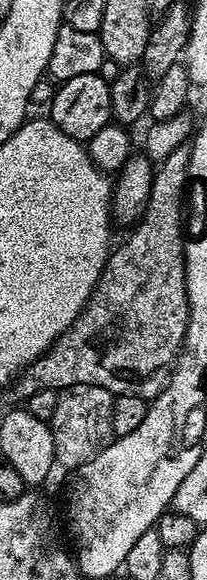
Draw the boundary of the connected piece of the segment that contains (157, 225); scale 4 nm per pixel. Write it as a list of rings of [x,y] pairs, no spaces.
[[[182,145],[177,147],[168,155],[166,159],[160,160],[158,171],[154,170],[151,175],[149,185],[149,200],[145,203],[145,210],[140,216],[137,228],[129,235],[129,240],[122,245],[121,248],[114,250],[110,254],[109,261],[105,266],[105,270],[101,279],[97,283],[97,287],[93,291],[92,297],[89,298],[89,304],[80,319],[73,322],[73,326],[68,331],[64,331],[57,339],[57,342],[41,355],[33,364],[26,367],[23,374],[16,380],[17,395],[21,401],[28,400],[29,396],[36,393],[39,389],[64,389],[71,385],[99,385],[103,389],[112,391],[114,396],[128,395],[131,389],[141,387],[146,383],[147,386],[157,389],[166,382],[167,376],[170,374],[171,368],[176,364],[182,347],[185,346],[185,334],[187,333],[187,325],[189,324],[189,297],[185,288],[185,245],[187,236],[185,236],[185,186],[191,182],[189,174],[189,153],[190,148]]]

